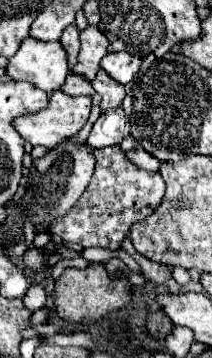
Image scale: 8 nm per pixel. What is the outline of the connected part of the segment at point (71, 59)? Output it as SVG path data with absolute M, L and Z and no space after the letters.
M70 24L64 32L62 32L62 38L60 38L60 42L62 42L62 46L64 46L64 50L68 52L68 68L70 68L70 72L74 74L74 66L76 66L76 56L78 56L78 50L80 50L80 40L78 40L78 28L74 26L74 24Z

